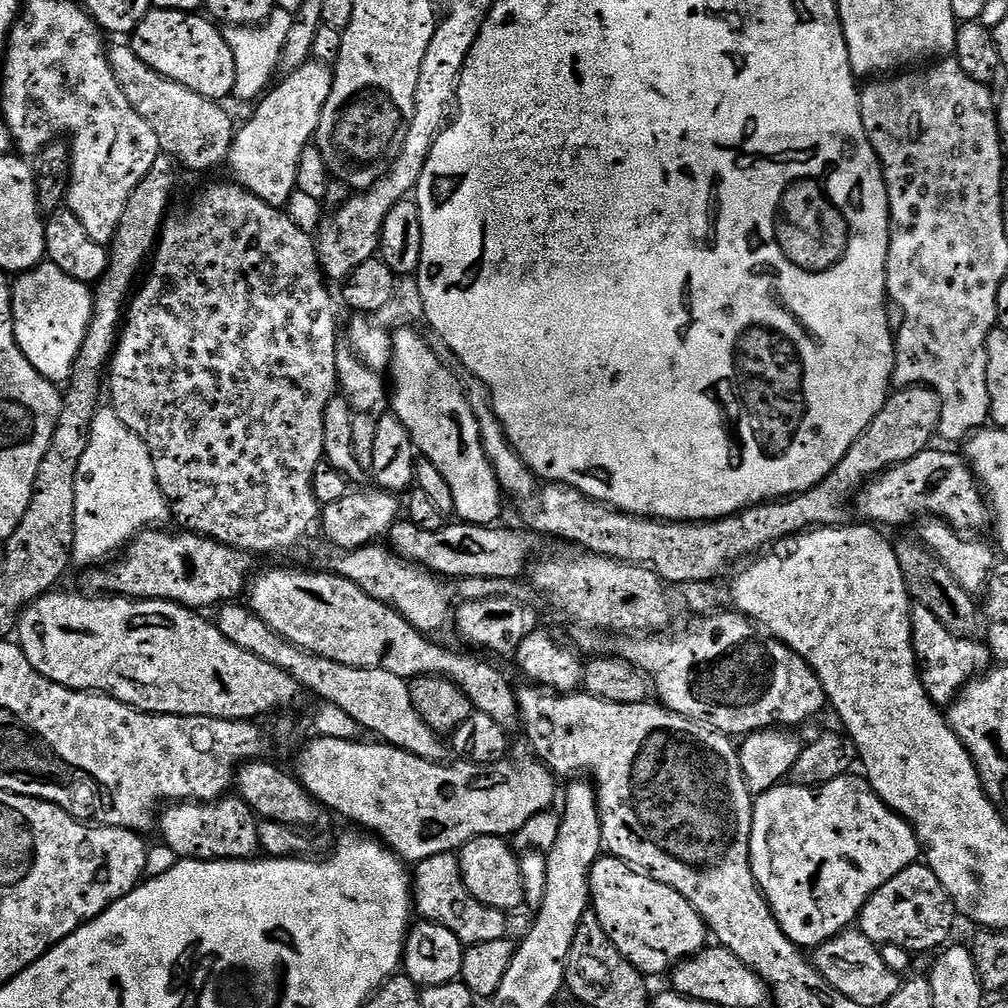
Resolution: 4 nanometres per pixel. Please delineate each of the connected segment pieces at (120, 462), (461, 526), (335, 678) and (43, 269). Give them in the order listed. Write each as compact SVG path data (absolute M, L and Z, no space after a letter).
M111 406L101 407L92 423L88 449L80 460L76 475L76 533L72 547L72 564L81 564L84 570L103 565L109 558L127 548L141 532L153 526L167 525L164 523L169 523L169 520L168 503L158 486L154 462L146 446L130 429L124 427Z
M401 519L392 526L390 547L403 560L419 564L421 568L427 568L441 578L473 576L519 581L520 575L529 571L534 555L532 556L533 537L527 531L515 532L512 528L486 524L455 523L445 523L442 530L422 530L422 526L414 526L411 520Z
M229 602L219 609L214 617L216 629L219 630L234 646L278 666L284 672L289 672L296 683L305 693L313 692L325 704L333 704L344 710L359 724L365 732L373 732L373 737L379 738L385 744L392 744L396 748L406 750L423 760L443 761L449 745L442 741L441 733L430 730L414 710L414 702L410 698L409 681L403 680L398 674L390 674L386 670L370 670L369 668L355 668L342 666L342 662L334 662L330 658L322 658L304 648L296 648L288 640L283 640L277 632L270 630L258 614L252 612L251 607L240 602Z
M41 262L32 271L17 275L11 289L16 345L42 378L57 386L67 385L74 374L82 342L86 342L86 330L92 317L93 289L70 278L70 274L62 274L62 270L50 262Z

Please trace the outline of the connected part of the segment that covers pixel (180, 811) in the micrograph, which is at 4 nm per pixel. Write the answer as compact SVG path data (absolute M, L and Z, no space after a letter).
M236 794L207 802L172 802L158 816L158 832L164 835L161 836L163 843L168 844L180 860L251 860L260 852L259 829L256 813Z

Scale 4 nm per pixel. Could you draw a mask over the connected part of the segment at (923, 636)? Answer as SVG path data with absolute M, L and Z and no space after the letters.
M912 605L912 645L916 651L916 663L920 669L920 680L924 683L926 694L937 706L951 705L964 690L969 680L989 671L993 663L991 650L983 639L955 636L926 606Z

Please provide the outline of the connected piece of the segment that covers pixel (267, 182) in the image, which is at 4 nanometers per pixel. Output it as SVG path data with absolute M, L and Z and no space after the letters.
M311 59L301 68L289 71L288 77L255 105L256 113L245 122L241 132L239 129L235 133L232 152L228 155L227 167L236 175L233 176L235 183L270 206L287 205L292 192L294 196L297 191L296 175L302 150L313 143L326 98L330 98L332 74L329 65Z

